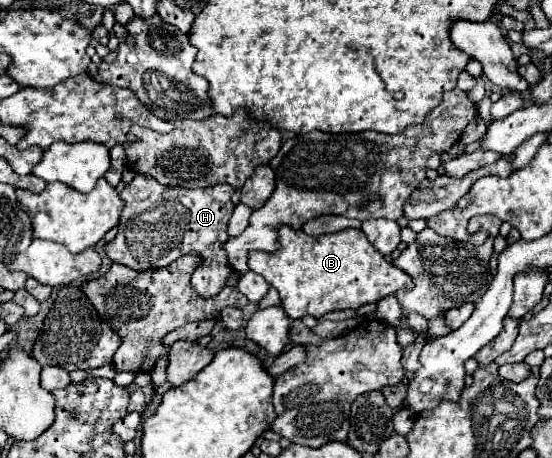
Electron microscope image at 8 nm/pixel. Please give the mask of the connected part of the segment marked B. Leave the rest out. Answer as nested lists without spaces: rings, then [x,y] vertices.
[[[285,227],[279,233],[279,243],[281,247],[275,253],[249,253],[249,269],[279,291],[281,307],[291,319],[305,315],[319,319],[329,311],[359,309],[401,289],[413,289],[413,279],[393,263],[387,263],[361,229],[311,237]]]

